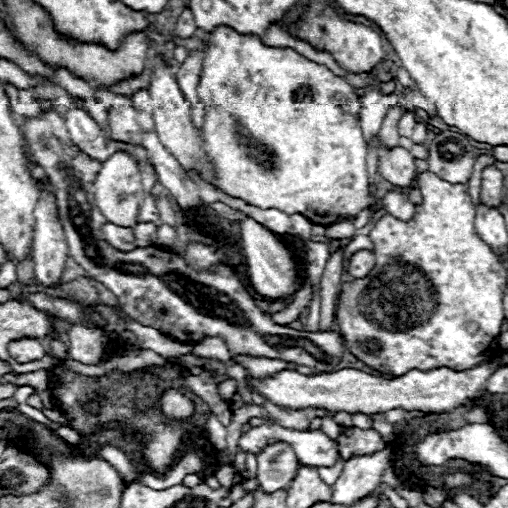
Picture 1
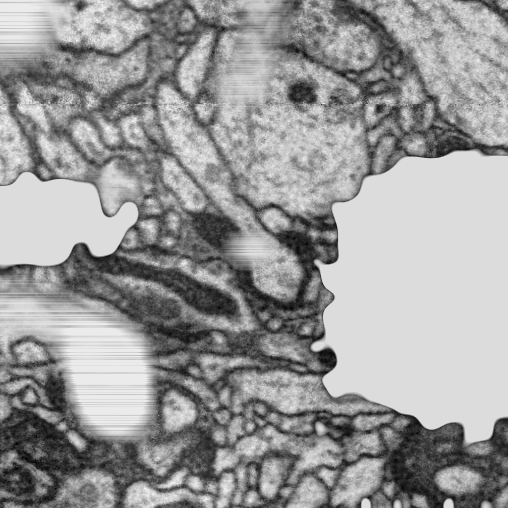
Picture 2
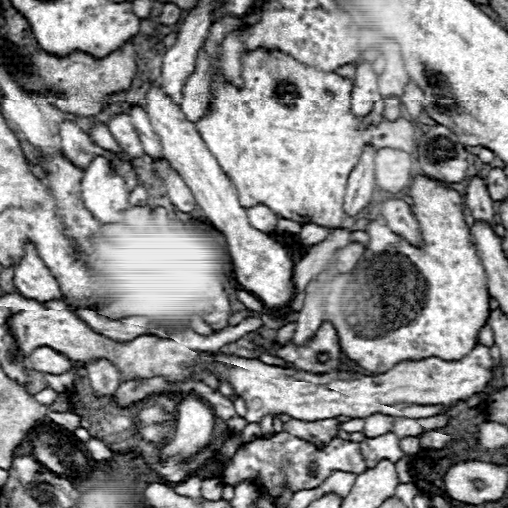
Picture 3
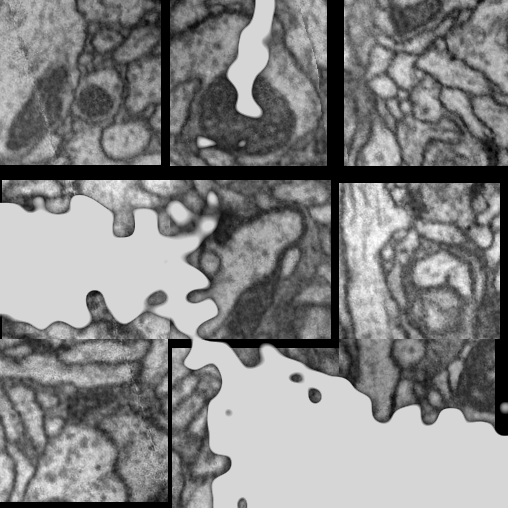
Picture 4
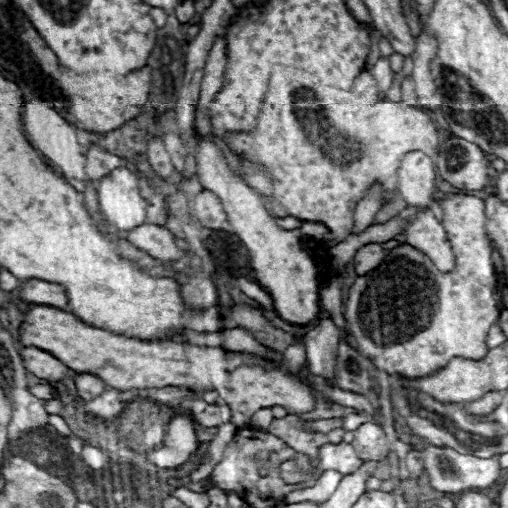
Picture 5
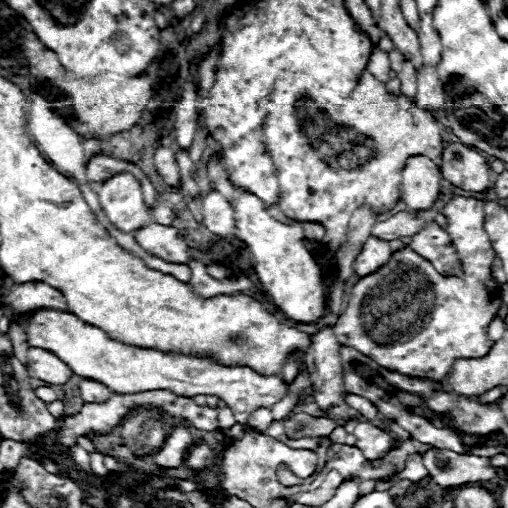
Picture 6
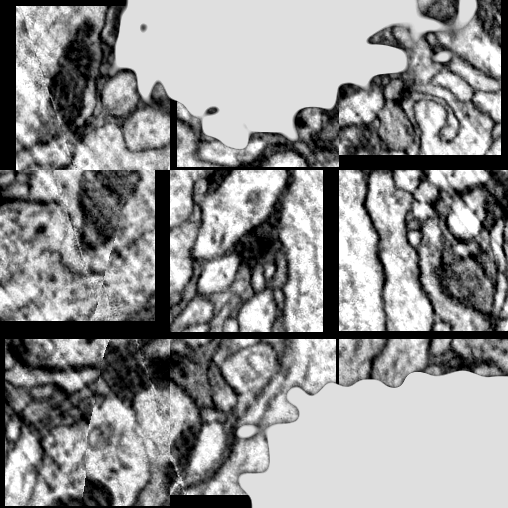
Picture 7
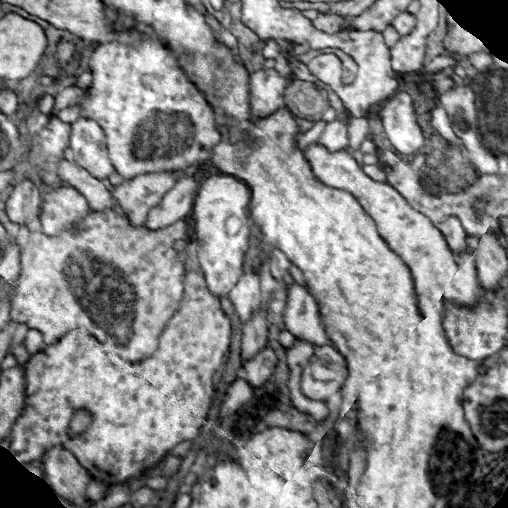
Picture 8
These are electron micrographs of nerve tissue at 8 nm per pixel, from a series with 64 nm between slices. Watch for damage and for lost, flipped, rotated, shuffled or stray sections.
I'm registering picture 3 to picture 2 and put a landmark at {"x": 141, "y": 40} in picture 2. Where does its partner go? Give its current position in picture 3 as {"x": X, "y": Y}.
{"x": 126, "y": 36}

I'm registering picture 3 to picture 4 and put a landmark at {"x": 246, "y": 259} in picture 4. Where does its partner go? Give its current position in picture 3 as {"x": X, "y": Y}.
{"x": 260, "y": 255}

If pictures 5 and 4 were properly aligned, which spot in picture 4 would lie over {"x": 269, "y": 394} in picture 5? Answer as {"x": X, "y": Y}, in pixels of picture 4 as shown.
{"x": 373, "y": 196}

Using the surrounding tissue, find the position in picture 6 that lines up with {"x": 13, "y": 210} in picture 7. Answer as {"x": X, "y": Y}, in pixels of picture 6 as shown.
{"x": 361, "y": 54}

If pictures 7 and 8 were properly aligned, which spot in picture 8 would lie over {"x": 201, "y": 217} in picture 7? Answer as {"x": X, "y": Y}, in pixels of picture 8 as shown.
{"x": 201, "y": 271}

